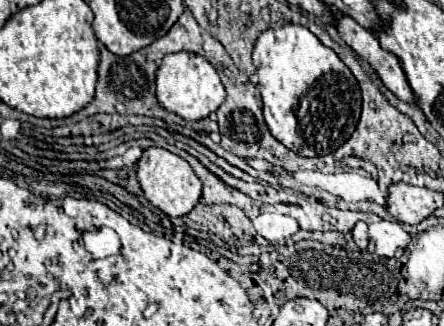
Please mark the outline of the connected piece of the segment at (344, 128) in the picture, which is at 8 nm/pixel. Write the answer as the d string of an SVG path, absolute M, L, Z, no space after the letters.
M287 23L277 29L263 31L253 47L253 65L259 75L265 123L271 135L287 149L293 149L303 157L319 157L335 151L351 137L361 113L361 91L357 79L337 53L325 47L307 27Z

